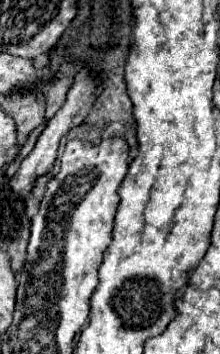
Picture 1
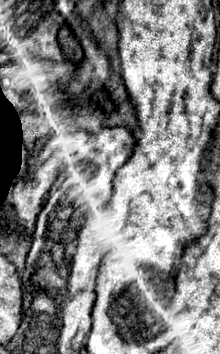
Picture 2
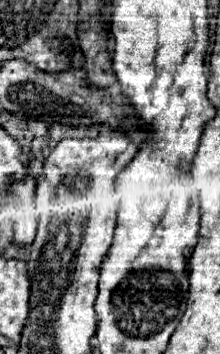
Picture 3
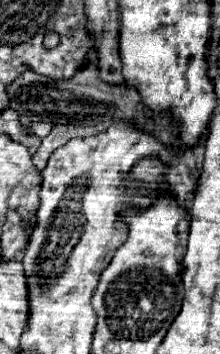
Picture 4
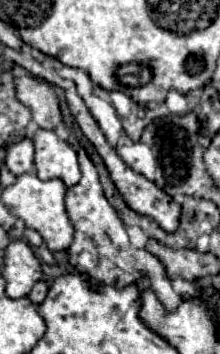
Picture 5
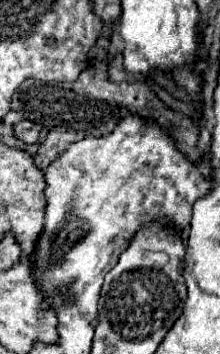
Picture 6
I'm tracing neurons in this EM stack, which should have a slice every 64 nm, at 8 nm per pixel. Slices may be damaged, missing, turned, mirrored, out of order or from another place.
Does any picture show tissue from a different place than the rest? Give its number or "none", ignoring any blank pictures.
5

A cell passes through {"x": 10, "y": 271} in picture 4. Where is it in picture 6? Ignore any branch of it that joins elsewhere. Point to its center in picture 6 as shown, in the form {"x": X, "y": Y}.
{"x": 12, "y": 307}

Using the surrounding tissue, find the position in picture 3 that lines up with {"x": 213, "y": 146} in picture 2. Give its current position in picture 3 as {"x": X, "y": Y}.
{"x": 209, "y": 155}

